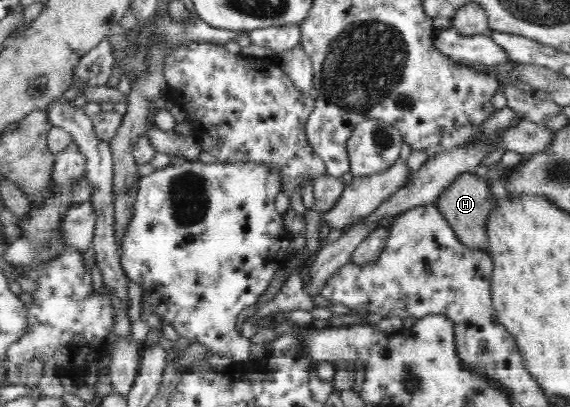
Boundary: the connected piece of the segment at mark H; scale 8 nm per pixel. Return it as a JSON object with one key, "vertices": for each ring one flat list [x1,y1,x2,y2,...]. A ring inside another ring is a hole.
{"vertices":[[463,174,461,178,457,178,453,182,453,186,449,186,438,201,435,203,436,208,443,214,443,217,450,222,453,230,456,232,460,241,469,248,483,251,487,254,490,252,490,238,487,229,491,218,498,212,499,204,493,205,493,198,498,198,491,193,491,186,488,182,478,180,475,174]]}

